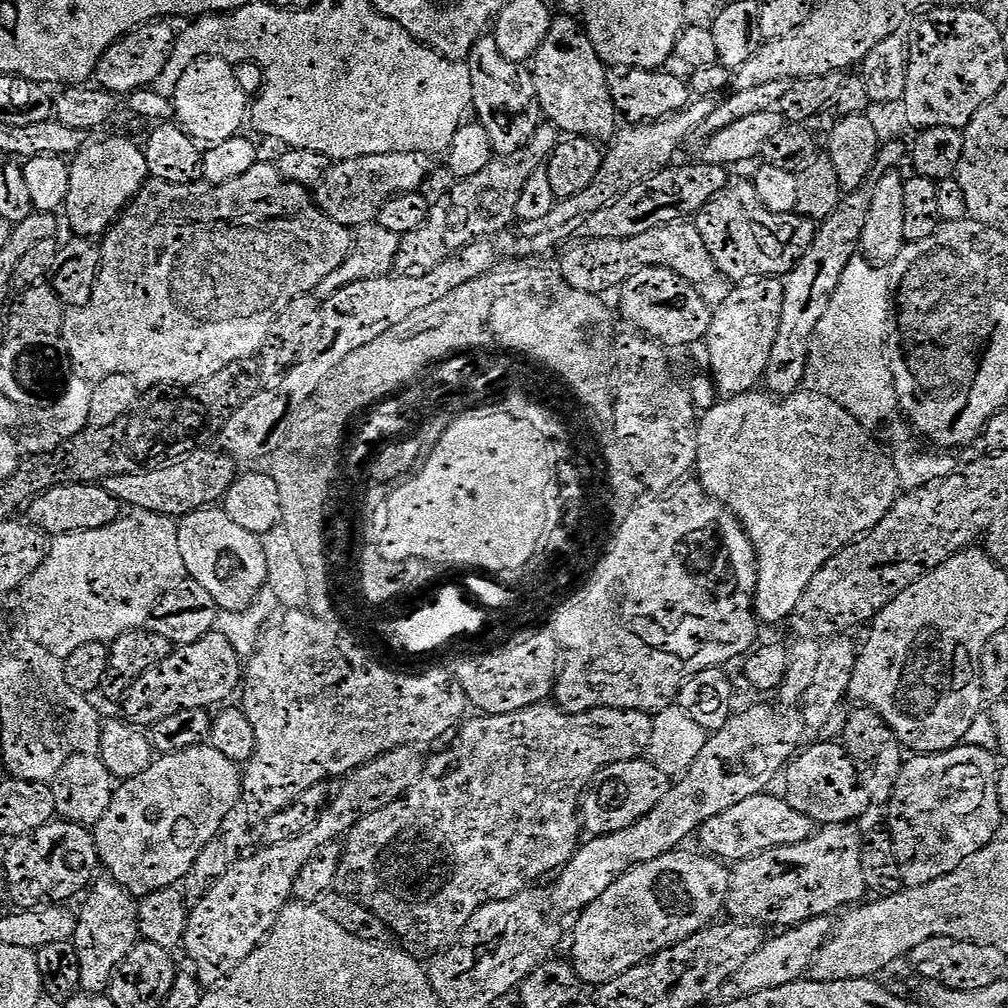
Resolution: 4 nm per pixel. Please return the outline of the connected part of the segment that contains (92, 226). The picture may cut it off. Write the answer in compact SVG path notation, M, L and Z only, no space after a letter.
M104 136L101 140L89 139L76 156L70 160L70 186L62 205L62 212L68 215L72 228L81 232L84 238L100 238L116 223L121 212L131 204L136 193L144 187L149 179L148 163L144 149L135 144L128 136Z

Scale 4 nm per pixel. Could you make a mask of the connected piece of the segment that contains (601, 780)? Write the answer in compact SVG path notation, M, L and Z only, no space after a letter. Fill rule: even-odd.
M621 758L600 769L592 789L587 789L578 815L585 829L592 834L617 832L629 822L635 822L648 815L662 799L660 792L660 772L651 759ZM596 784L596 785L595 785ZM589 791L589 792L588 792Z

